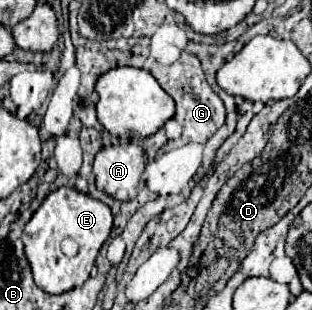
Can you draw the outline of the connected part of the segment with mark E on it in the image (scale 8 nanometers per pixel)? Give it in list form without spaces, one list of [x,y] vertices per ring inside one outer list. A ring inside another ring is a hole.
[[[76,188],[54,190],[34,212],[22,234],[24,252],[38,288],[42,288],[48,294],[62,294],[76,286],[82,286],[90,278],[96,254],[110,236],[110,230],[112,212],[104,202],[92,198],[90,194],[82,194]],[[64,238],[72,238],[78,244],[76,256],[66,256],[62,252]]]

